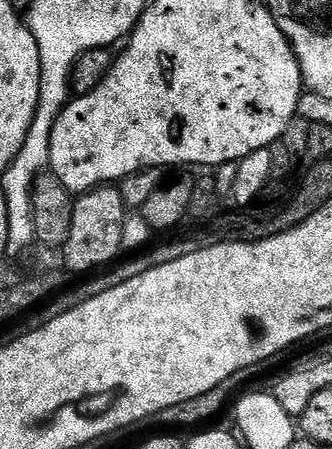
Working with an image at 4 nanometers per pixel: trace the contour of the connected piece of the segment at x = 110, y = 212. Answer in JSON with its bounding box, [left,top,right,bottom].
[63,186,126,274]

